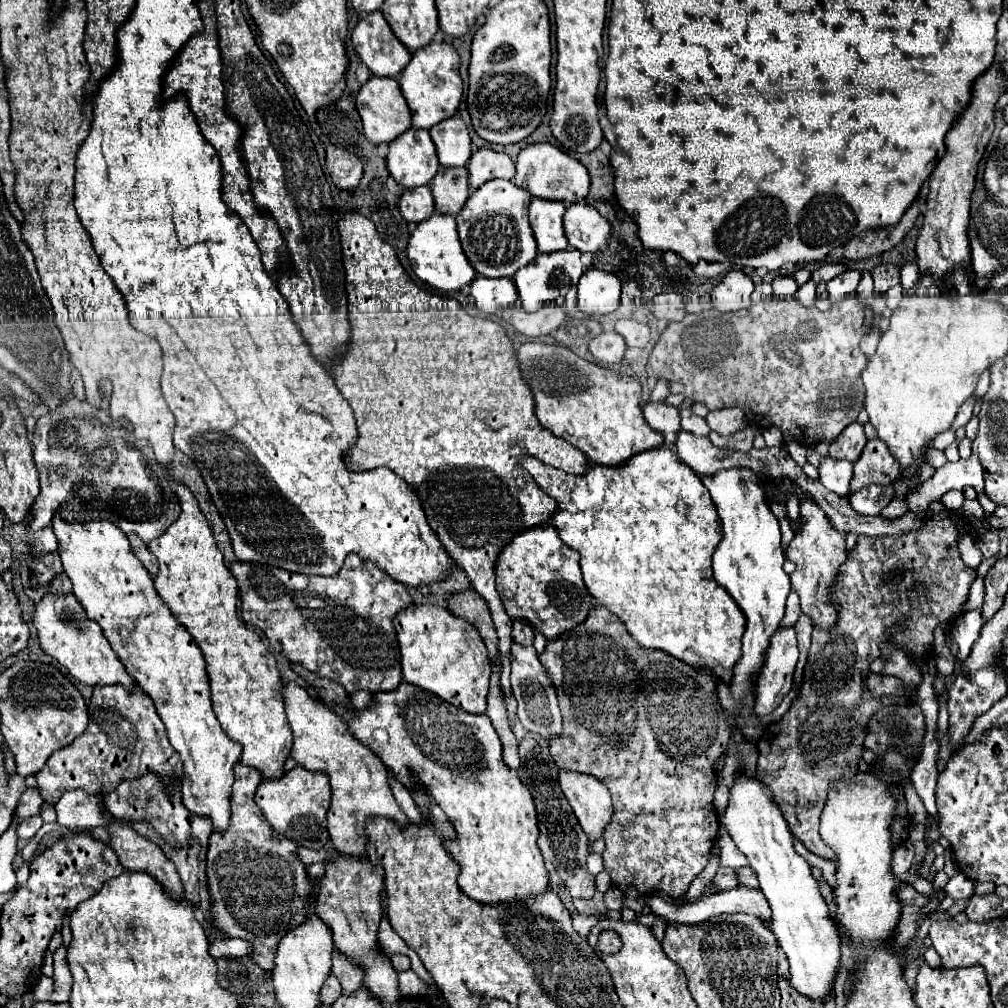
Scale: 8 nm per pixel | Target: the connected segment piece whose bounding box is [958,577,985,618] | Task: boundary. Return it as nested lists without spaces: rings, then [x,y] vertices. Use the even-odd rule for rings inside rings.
[[[977,577],[970,587],[969,598],[963,605],[962,612],[958,614],[959,618],[971,610],[981,609],[984,595],[984,578]]]

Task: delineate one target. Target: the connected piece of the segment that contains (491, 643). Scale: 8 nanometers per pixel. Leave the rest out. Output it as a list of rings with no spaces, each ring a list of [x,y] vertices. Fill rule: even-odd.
[[[469,588],[465,592],[451,592],[447,596],[447,604],[451,612],[455,612],[457,616],[463,616],[463,620],[471,622],[479,630],[489,650],[489,658],[493,658],[497,654],[497,630],[491,620],[487,602],[475,590]]]

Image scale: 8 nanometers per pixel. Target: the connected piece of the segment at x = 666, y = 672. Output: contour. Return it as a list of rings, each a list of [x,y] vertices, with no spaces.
[[[591,608],[589,616],[585,622],[581,622],[575,630],[563,632],[559,638],[549,640],[543,654],[539,656],[541,664],[547,668],[551,674],[551,680],[557,688],[557,698],[559,698],[559,708],[563,714],[563,730],[559,736],[551,736],[551,756],[559,768],[569,768],[577,770],[583,774],[593,774],[597,780],[601,780],[613,798],[613,816],[611,822],[603,830],[603,840],[605,840],[605,852],[603,852],[603,862],[605,870],[609,872],[613,886],[619,890],[627,890],[629,884],[635,884],[641,894],[653,894],[653,892],[667,892],[669,896],[681,896],[687,892],[691,880],[707,866],[709,862],[709,852],[715,844],[715,836],[719,830],[719,818],[713,806],[713,792],[717,788],[717,776],[713,770],[715,760],[725,752],[731,732],[727,732],[727,716],[723,708],[719,708],[719,698],[715,696],[715,680],[713,676],[703,670],[703,668],[693,668],[685,664],[683,660],[677,660],[675,656],[661,652],[661,650],[645,650],[639,644],[633,644],[629,638],[627,630],[623,624],[615,628],[615,616],[609,614],[605,608]]]

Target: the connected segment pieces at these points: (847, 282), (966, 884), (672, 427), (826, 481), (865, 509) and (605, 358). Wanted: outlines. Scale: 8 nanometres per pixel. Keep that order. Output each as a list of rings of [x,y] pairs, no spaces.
[[[845,270],[843,274],[835,276],[829,284],[827,284],[827,294],[829,294],[829,300],[831,302],[839,302],[839,300],[845,300],[847,296],[855,294],[855,288],[861,280],[861,274],[857,270]]]
[[[957,872],[943,888],[945,894],[949,894],[953,900],[967,900],[971,894],[973,894],[973,888],[975,888],[975,882],[969,880],[967,876],[963,876],[961,872]]]
[[[649,402],[643,406],[643,416],[647,424],[659,432],[667,446],[673,446],[677,440],[677,434],[681,430],[679,424],[679,410],[673,406],[667,406],[665,402]]]
[[[825,458],[819,466],[819,480],[827,490],[835,492],[837,496],[849,496],[851,478],[853,478],[853,464],[847,460]]]
[[[871,484],[867,488],[855,490],[849,496],[849,504],[855,508],[857,514],[861,516],[879,516],[881,510],[891,502],[891,498],[895,496],[893,486],[879,486],[879,484]]]
[[[601,332],[589,342],[589,352],[603,364],[621,362],[625,356],[625,350],[627,350],[627,344],[623,336],[619,336],[617,332]]]

